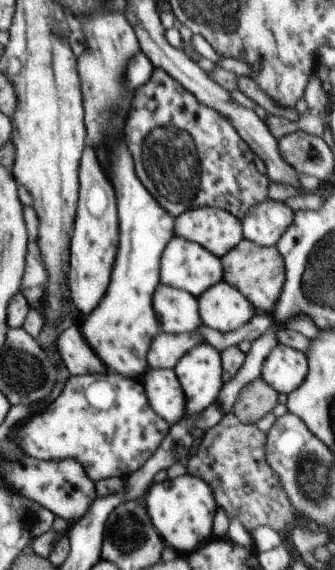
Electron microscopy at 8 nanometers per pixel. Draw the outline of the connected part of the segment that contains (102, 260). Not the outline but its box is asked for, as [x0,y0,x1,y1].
[67,146,119,315]

